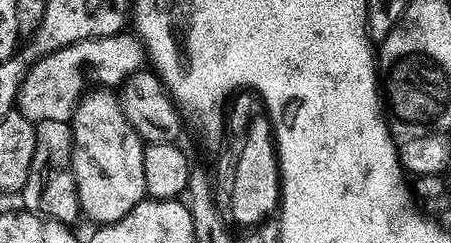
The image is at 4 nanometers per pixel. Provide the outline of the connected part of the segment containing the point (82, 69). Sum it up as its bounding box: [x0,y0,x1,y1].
[17,31,143,123]

